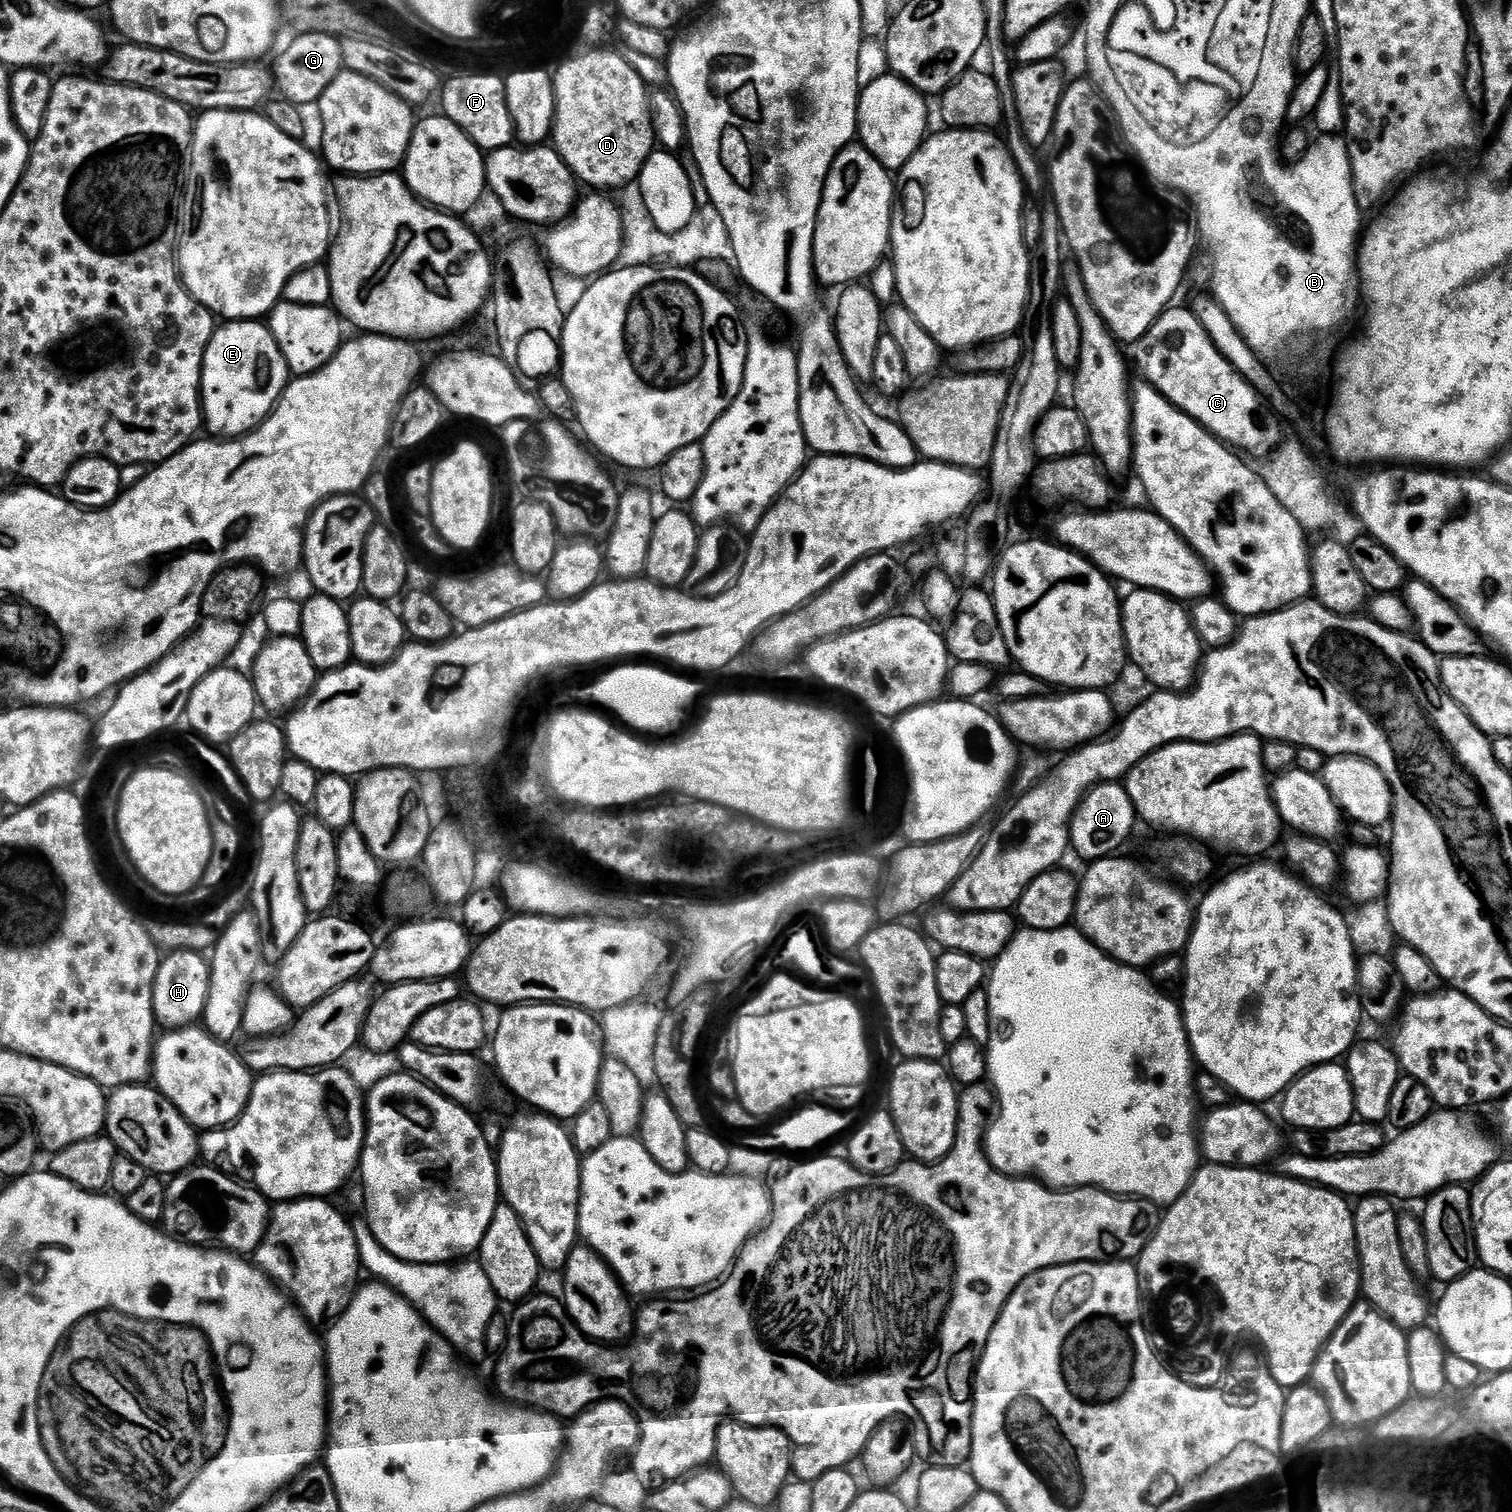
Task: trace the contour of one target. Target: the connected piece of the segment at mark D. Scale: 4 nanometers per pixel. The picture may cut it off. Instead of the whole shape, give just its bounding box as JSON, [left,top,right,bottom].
[551,50,658,190]

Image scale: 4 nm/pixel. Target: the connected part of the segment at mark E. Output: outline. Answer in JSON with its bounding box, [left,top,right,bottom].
[200,320,290,438]

